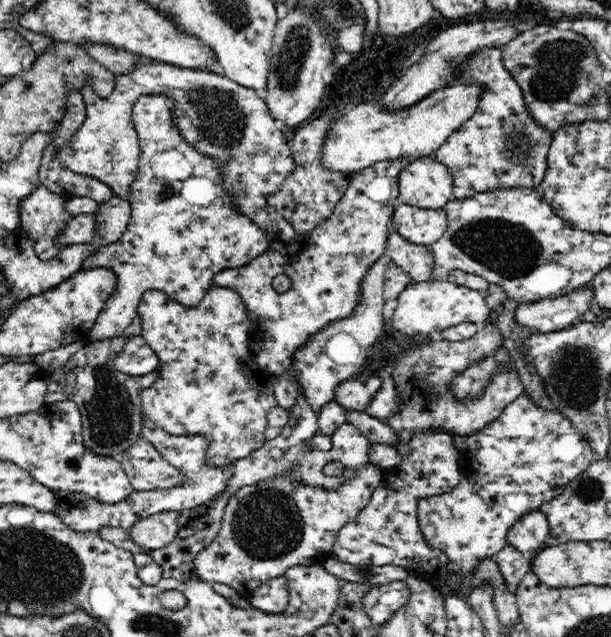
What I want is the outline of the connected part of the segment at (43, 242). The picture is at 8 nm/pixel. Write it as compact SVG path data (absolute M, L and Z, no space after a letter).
M41 184L19 201L19 228L37 239L34 251L41 260L51 260L61 252L55 238L64 228L64 222L73 216L65 209L65 202Z

